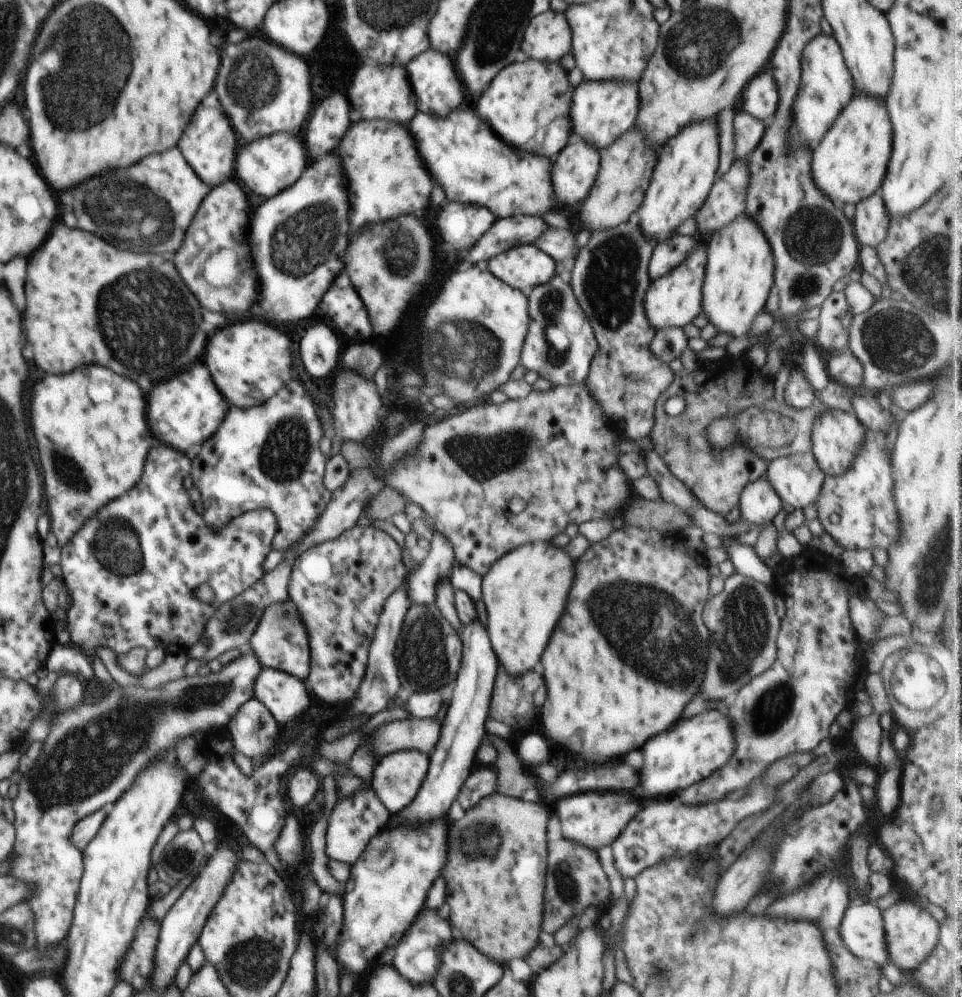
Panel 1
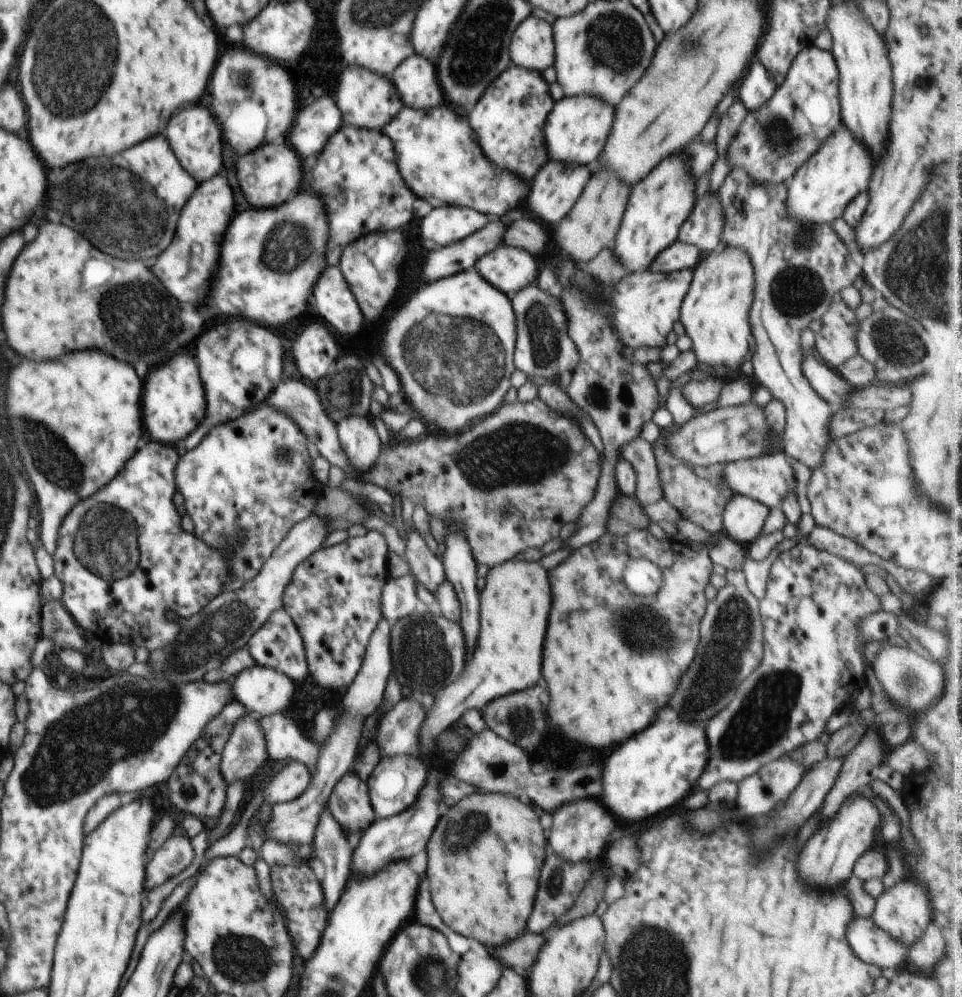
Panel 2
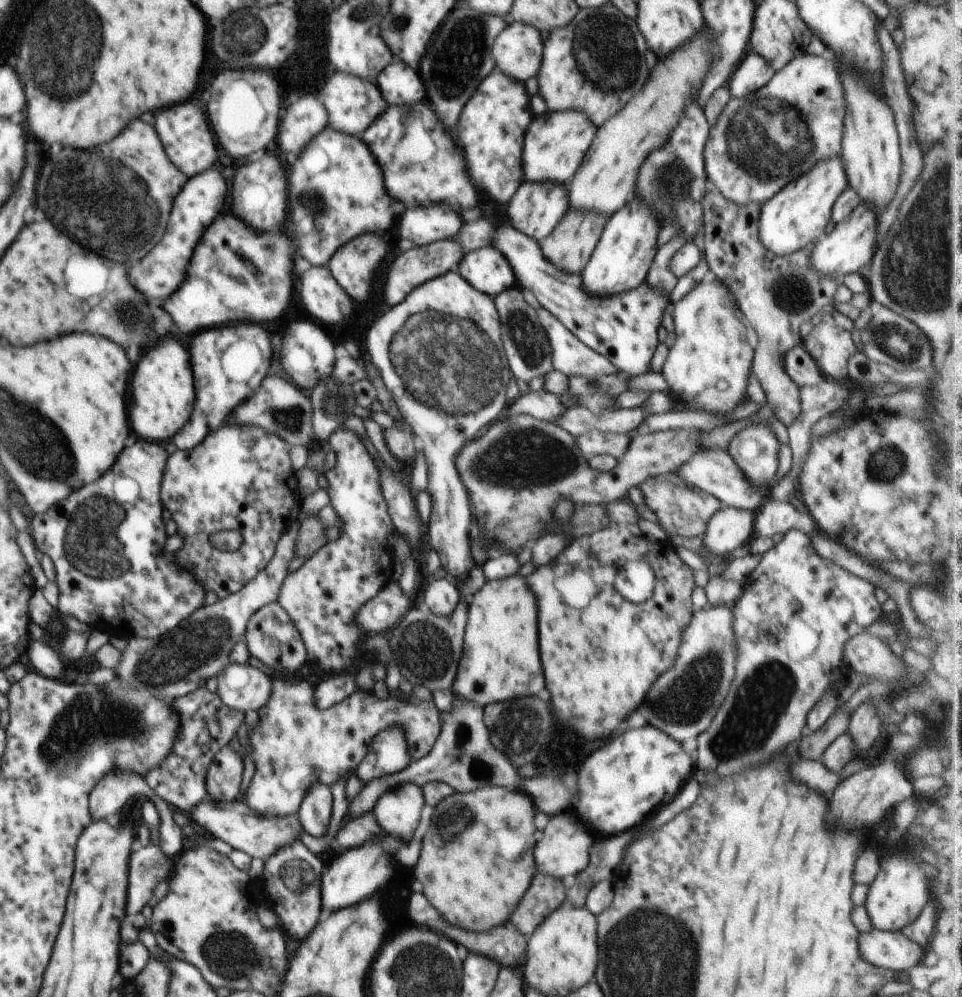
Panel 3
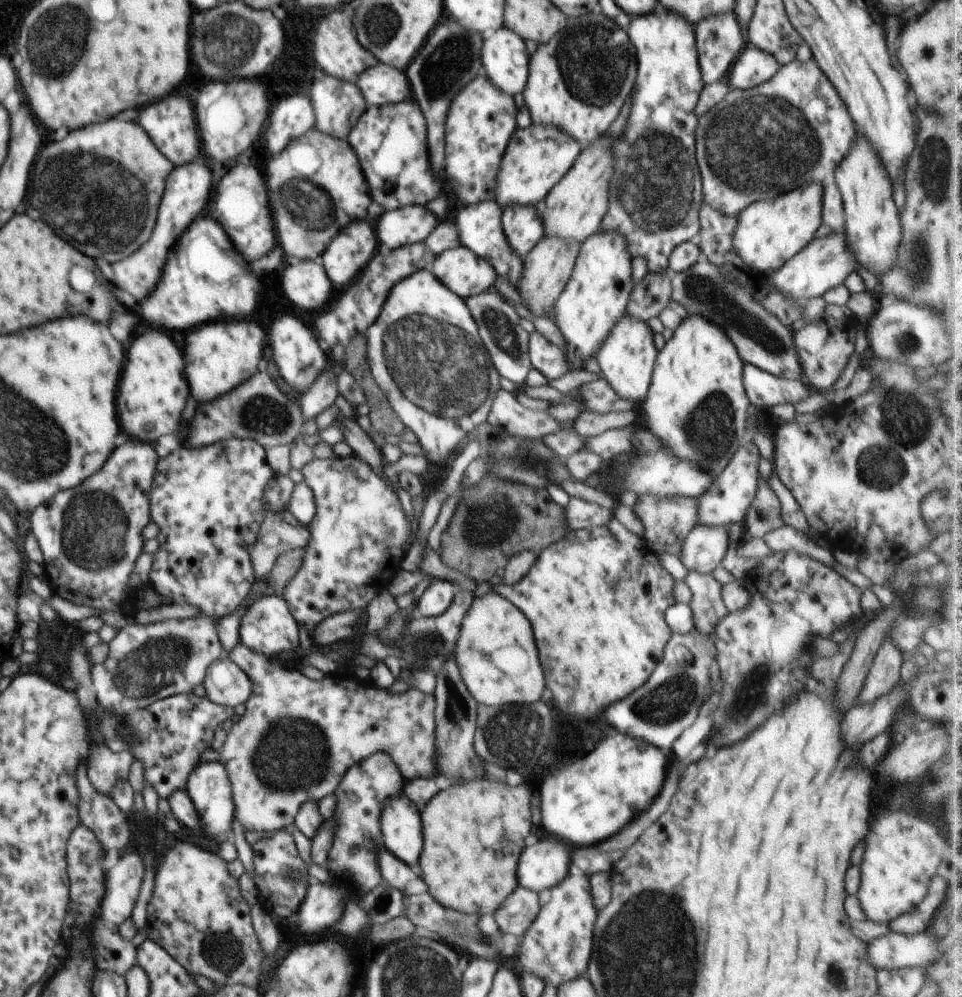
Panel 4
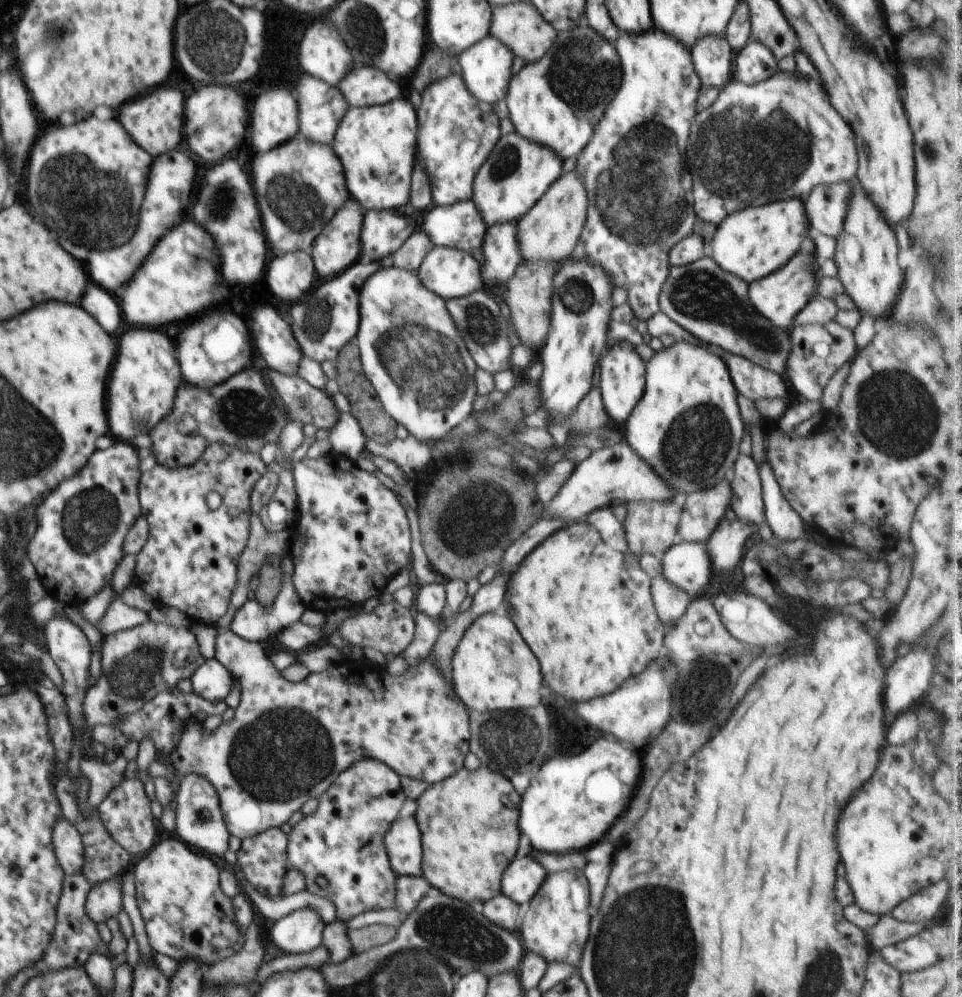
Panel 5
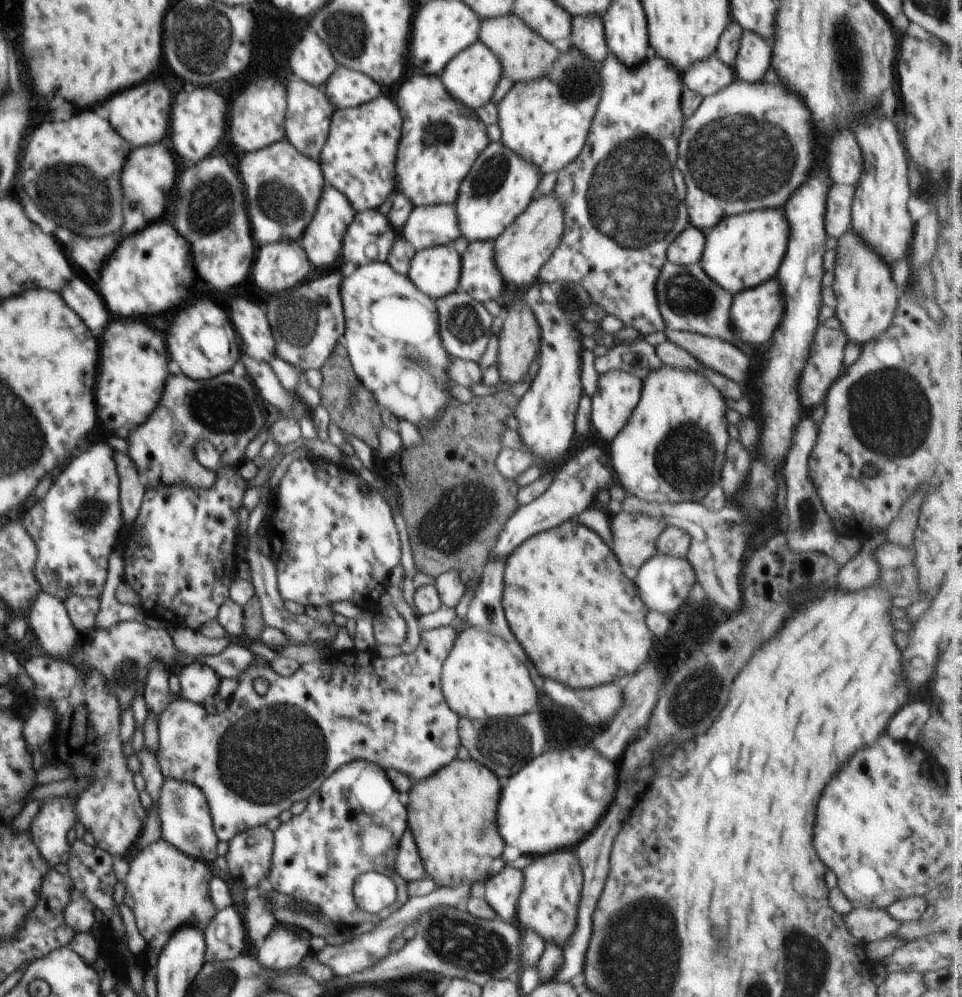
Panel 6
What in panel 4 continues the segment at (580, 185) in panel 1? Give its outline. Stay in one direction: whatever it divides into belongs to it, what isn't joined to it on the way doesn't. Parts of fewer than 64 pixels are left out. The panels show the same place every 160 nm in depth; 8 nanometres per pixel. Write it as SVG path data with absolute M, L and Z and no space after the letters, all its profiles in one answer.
M508 205L503 208L502 226L511 247L523 258L545 236L541 205Z

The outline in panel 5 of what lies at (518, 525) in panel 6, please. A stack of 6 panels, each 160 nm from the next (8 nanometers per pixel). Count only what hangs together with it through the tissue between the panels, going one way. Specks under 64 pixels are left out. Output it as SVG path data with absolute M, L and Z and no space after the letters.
M626 441L594 451L586 460L575 466L573 474L560 489L559 494L552 499L550 506L545 506L541 518L550 516L570 524L581 517L586 517L593 510L612 507L612 500L620 500L620 502L624 500L624 503L629 503L630 501L668 501L675 497L679 498L679 490L673 489L642 460L643 458L639 457Z

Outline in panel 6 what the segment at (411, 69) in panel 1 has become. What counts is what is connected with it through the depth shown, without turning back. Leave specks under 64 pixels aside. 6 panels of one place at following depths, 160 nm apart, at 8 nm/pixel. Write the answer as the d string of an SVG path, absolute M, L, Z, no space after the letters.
M339 65L323 86L336 109L354 108L380 96L380 86L363 72Z

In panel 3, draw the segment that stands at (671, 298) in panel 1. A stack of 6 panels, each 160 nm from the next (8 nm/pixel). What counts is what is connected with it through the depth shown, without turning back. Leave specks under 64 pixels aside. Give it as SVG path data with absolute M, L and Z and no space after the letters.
M497 223L492 246L509 260L517 276L517 286L522 290L530 290L540 304L586 346L611 360L621 373L638 377L647 372L659 343L658 328L665 311L672 306L670 297L664 291L642 283L622 294L589 293L583 287L580 273L570 274L552 264L544 256L537 240L514 227Z

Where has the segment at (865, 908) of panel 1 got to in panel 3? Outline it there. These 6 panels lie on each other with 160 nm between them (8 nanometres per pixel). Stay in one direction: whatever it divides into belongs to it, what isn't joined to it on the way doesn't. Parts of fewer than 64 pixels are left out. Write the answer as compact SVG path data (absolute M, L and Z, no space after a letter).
M873 928L859 933L858 946L866 962L895 973L907 972L911 966L930 958L922 946L900 931Z

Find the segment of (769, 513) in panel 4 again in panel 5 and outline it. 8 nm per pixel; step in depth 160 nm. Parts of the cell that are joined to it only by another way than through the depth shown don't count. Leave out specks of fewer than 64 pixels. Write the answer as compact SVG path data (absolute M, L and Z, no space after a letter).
M740 458L736 462L736 476L732 478L734 500L731 500L731 508L738 519L753 527L766 523L760 480L758 466L752 458Z

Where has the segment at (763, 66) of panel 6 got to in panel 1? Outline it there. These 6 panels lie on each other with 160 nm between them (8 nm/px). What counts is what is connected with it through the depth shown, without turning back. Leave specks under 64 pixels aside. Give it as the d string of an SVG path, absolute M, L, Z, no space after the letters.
M769 69L750 80L742 94L742 108L754 118L772 118L779 103L779 88Z

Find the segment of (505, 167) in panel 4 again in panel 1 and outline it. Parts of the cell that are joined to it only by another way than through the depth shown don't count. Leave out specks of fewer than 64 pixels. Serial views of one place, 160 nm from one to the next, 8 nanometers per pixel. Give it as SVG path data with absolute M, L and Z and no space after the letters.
M583 80L574 89L572 100L572 124L574 132L590 140L596 148L608 148L624 132L634 126L638 116L638 84L636 82L616 82L616 80L591 81Z

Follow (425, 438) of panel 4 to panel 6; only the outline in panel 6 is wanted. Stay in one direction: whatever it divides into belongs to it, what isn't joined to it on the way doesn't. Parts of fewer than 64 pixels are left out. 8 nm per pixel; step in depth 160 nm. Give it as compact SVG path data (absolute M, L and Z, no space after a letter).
M376 261L367 265L359 265L357 270L350 276L343 278L341 284L341 299L343 302L343 311L346 319L345 331L343 334L345 340L345 346L348 350L350 362L353 364L354 372L361 380L363 385L374 393L378 404L382 406L382 409L392 412L399 420L408 421L418 428L427 432L427 427L430 423L438 422L441 419L437 418L441 411L445 410L445 407L449 404L449 400L452 400L450 395L450 388L452 388L453 382L449 379L447 371L449 370L449 364L451 363L451 354L446 350L441 339L441 332L439 331L439 312L437 309L436 300L431 296L424 294L416 285L410 280L410 277L406 274L400 274L396 272L388 262Z

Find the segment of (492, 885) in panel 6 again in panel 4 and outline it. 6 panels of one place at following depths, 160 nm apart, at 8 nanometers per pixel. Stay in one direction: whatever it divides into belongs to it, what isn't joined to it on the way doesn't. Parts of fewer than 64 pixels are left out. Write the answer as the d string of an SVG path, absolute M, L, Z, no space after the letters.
M544 836L522 852L517 868L519 886L537 893L546 891L568 876L570 864L571 852L566 842Z

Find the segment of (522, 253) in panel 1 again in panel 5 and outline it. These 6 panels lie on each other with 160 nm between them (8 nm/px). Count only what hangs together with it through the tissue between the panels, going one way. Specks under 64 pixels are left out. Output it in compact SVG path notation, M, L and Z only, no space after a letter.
M435 246L422 261L417 275L426 288L447 300L480 290L480 268L469 252Z

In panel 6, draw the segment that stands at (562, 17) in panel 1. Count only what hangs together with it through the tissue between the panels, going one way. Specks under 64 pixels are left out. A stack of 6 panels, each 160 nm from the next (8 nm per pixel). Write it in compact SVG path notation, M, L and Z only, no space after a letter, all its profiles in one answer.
M476 41L472 46L457 54L446 65L440 78L448 92L468 108L476 110L491 101L494 89L503 74L501 60L482 41Z

